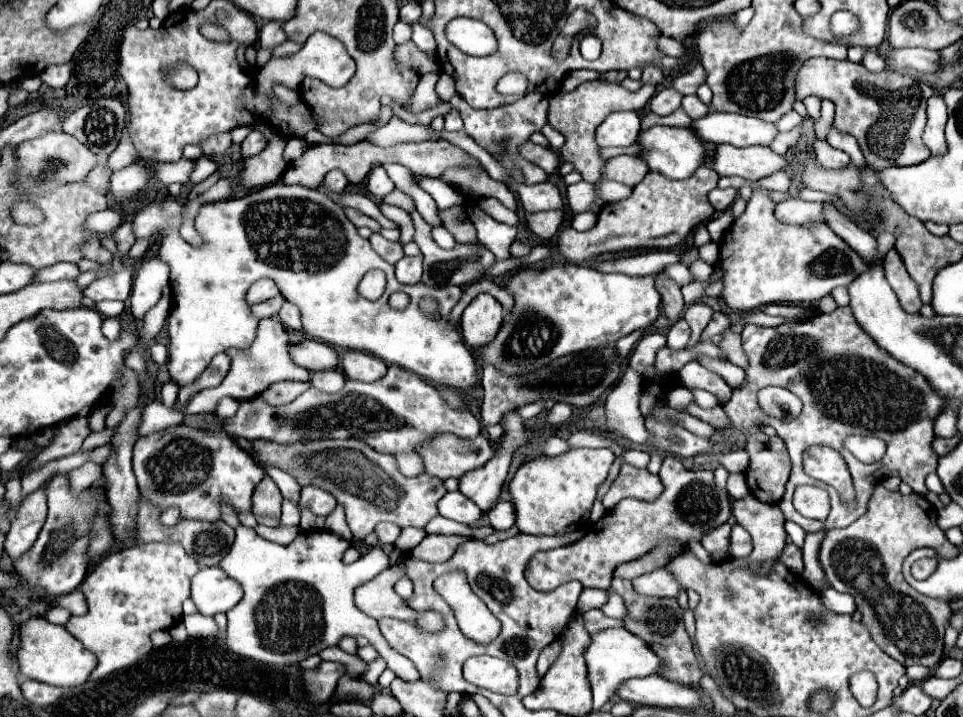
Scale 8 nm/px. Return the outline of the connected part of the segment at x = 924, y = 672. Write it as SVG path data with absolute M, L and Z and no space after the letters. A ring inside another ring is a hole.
M909 666L907 667L907 676L911 682L923 682L927 678L931 678L933 668L925 668L925 666Z

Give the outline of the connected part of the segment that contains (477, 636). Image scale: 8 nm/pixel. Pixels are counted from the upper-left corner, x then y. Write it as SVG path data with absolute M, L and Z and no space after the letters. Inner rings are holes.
M447 572L435 580L433 587L451 606L459 628L467 638L475 642L491 642L491 638L499 634L501 623L485 608L485 604L481 604L481 600L477 600L467 584L465 572Z

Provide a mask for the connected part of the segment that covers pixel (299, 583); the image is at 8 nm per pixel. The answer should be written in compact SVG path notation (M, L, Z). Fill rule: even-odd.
M239 526L237 538L231 546L231 552L221 560L221 568L227 572L229 578L235 578L243 586L243 598L241 602L227 612L227 648L249 660L257 660L261 664L269 666L293 666L301 660L319 654L321 650L329 646L337 646L337 642L343 636L365 636L371 646L379 652L381 658L385 658L387 668L391 668L401 680L417 680L419 672L403 654L389 648L387 640L381 636L377 620L363 614L355 602L353 602L353 590L371 578L375 578L379 572L383 572L389 566L389 558L383 550L373 548L373 552L367 552L353 564L343 564L343 552L349 548L349 542L329 530L313 530L313 532L301 532L291 544L281 546L275 542L269 542L261 538L253 528Z

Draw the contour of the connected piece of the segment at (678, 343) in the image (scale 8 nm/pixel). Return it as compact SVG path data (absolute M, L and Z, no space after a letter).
M681 318L679 322L675 322L673 326L671 326L671 330L667 334L667 338L669 338L669 348L671 350L679 350L679 348L685 348L687 346L687 342L689 342L689 336L691 336L691 330L689 330L689 326L687 326L687 322Z

